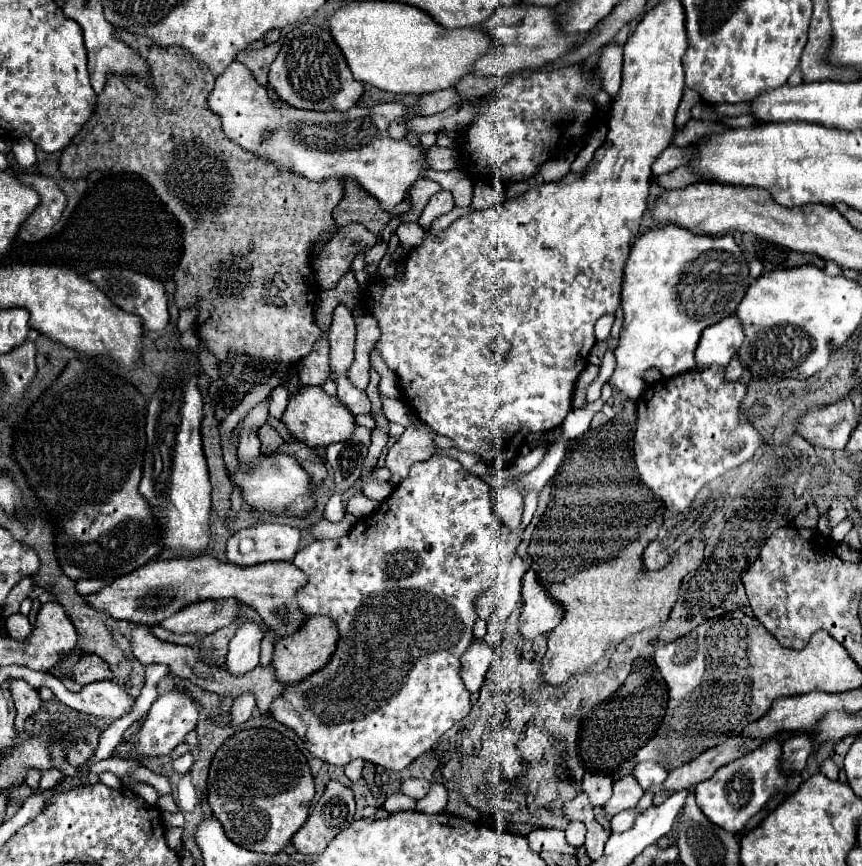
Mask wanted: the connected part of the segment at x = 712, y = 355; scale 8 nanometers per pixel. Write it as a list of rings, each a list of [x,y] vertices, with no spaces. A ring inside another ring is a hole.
[[[737,315],[725,317],[723,321],[709,325],[703,331],[703,337],[699,341],[699,347],[695,351],[695,361],[703,365],[727,365],[731,357],[739,351],[739,345],[743,343],[743,329]]]

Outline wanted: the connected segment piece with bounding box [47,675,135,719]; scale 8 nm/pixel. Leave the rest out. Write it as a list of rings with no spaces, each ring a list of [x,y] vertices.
[[[51,675],[51,679],[47,681],[47,687],[67,707],[71,707],[75,711],[81,711],[81,713],[97,715],[97,717],[103,717],[103,719],[123,717],[135,701],[133,697],[123,693],[123,689],[119,685],[115,685],[113,681],[107,681],[107,679],[89,683],[81,691],[71,693],[69,689],[65,689],[65,685],[59,679],[55,679]]]

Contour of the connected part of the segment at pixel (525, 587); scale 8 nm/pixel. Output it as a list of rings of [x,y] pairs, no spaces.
[[[529,569],[521,585],[523,595],[523,613],[521,613],[521,635],[535,639],[541,633],[549,633],[563,617],[563,607],[539,585],[535,569]]]

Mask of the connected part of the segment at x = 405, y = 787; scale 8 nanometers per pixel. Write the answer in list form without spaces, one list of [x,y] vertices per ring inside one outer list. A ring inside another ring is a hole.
[[[407,779],[407,781],[403,781],[403,785],[401,785],[401,793],[409,795],[409,797],[413,797],[413,799],[425,797],[425,795],[429,793],[429,789],[431,789],[431,783],[425,781],[425,779]]]

